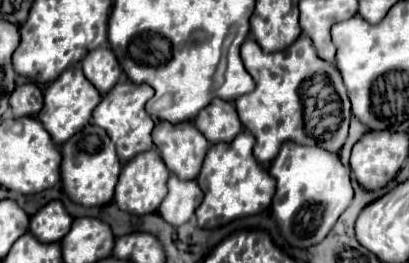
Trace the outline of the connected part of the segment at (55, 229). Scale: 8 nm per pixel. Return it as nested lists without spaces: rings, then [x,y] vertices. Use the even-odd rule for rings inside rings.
[[[60,200],[48,202],[30,218],[30,232],[40,242],[60,242],[72,226],[72,216],[64,210]]]

